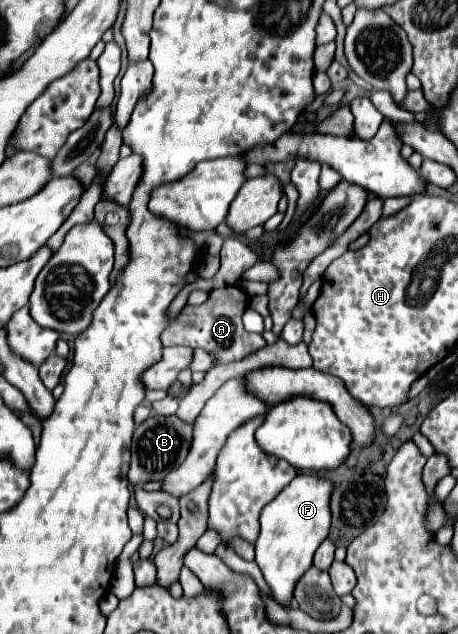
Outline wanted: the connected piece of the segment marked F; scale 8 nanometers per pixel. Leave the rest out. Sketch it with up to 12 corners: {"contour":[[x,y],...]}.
{"contour":[[296,478],[262,508],[256,564],[278,602],[330,532],[332,490]]}

